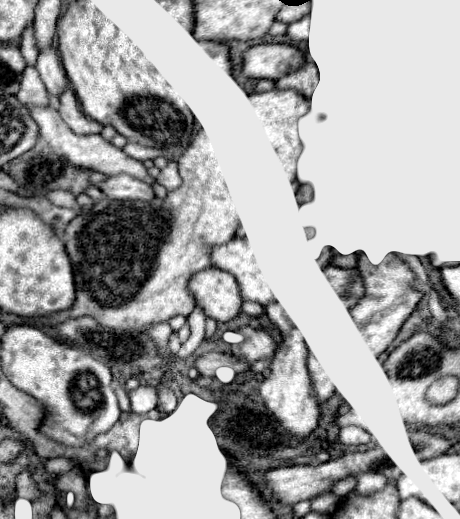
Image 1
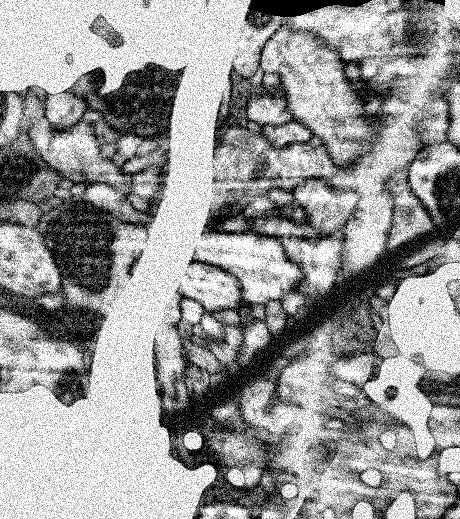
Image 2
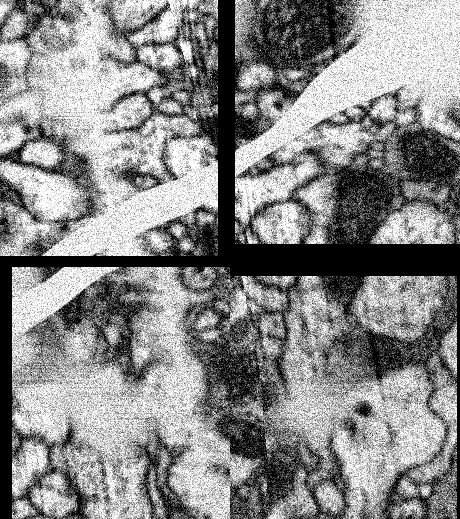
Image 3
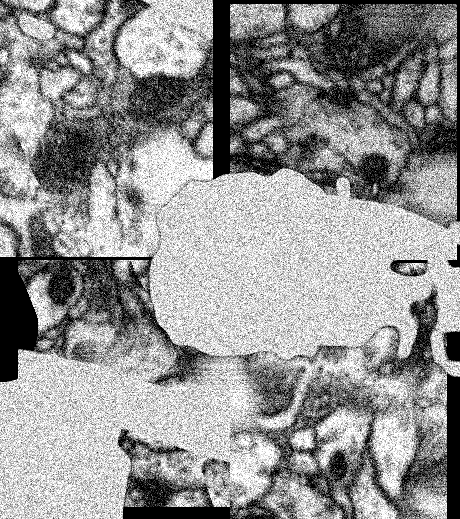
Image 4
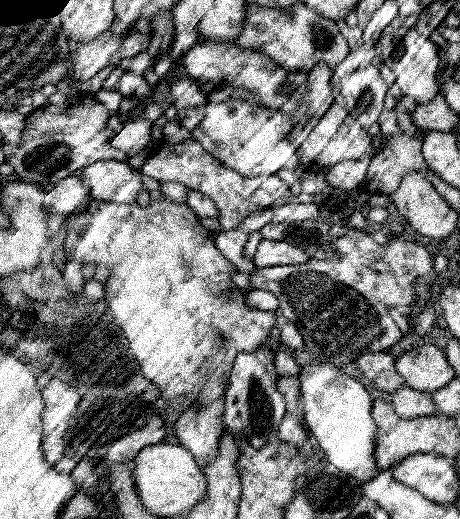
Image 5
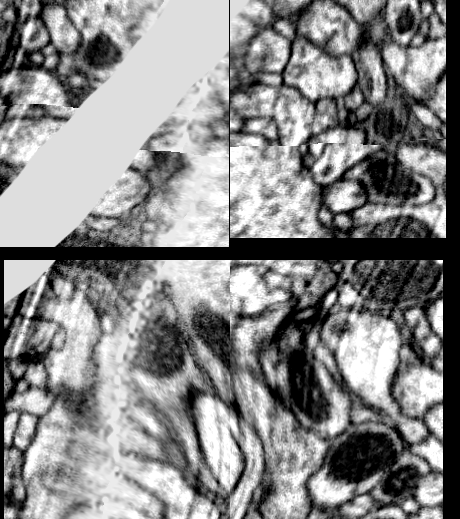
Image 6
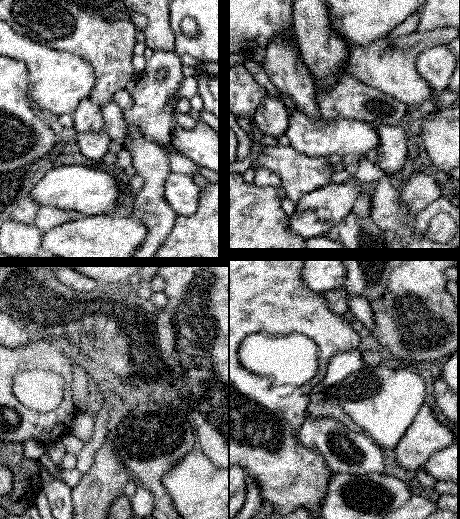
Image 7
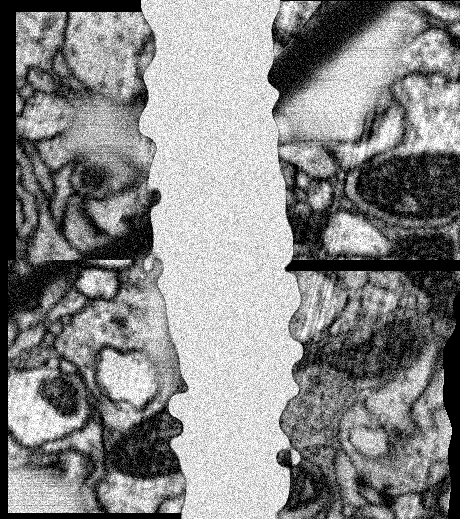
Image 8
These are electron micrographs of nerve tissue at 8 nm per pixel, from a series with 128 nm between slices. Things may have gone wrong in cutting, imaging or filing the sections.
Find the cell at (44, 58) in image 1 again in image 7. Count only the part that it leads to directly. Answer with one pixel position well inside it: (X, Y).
(87, 117)

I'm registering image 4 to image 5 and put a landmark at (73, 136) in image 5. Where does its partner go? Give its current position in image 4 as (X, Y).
(338, 136)

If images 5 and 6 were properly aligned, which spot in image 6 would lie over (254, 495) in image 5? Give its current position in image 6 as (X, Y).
(299, 474)

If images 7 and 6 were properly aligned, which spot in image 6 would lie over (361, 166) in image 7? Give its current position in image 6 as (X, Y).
(354, 114)

